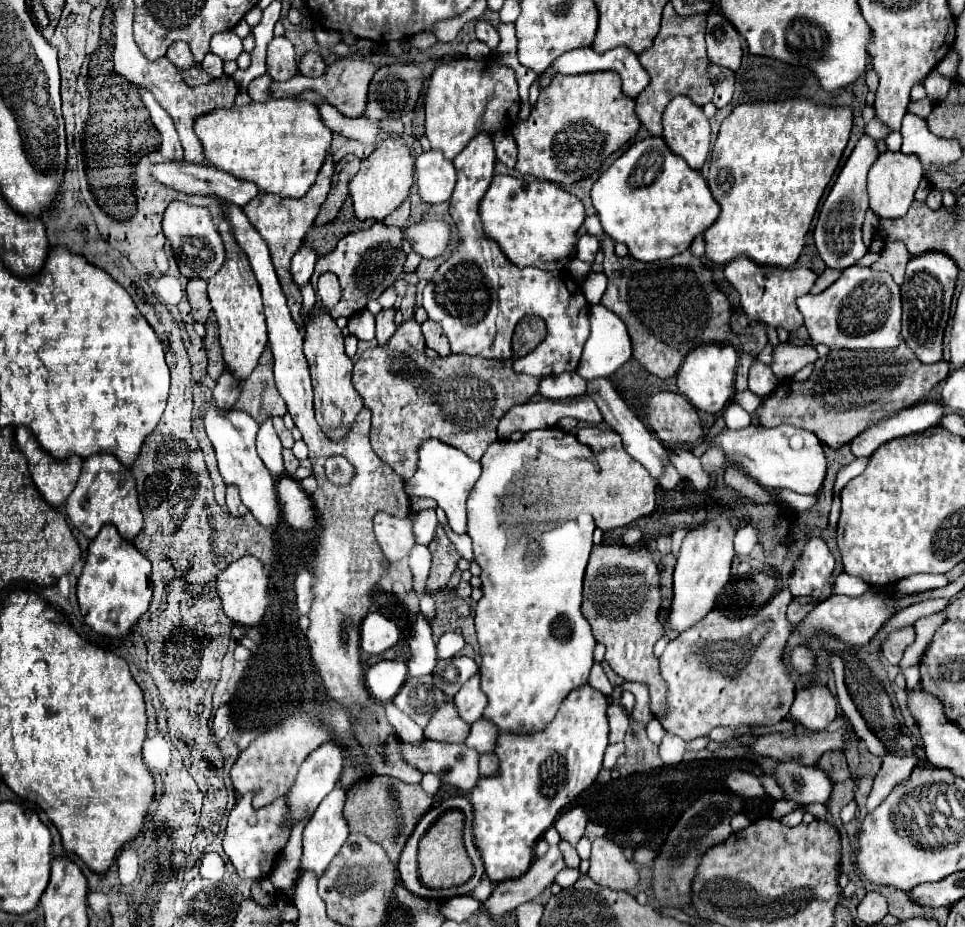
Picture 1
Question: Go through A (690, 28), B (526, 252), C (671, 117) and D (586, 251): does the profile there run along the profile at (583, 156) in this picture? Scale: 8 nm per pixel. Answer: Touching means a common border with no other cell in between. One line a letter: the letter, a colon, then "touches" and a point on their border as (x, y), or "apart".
A: touches (635, 111)
B: touches (542, 180)
C: apart
D: apart

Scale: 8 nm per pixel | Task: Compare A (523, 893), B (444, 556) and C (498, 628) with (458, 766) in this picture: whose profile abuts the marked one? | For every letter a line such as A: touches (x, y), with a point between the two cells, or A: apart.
A: apart
B: apart
C: apart

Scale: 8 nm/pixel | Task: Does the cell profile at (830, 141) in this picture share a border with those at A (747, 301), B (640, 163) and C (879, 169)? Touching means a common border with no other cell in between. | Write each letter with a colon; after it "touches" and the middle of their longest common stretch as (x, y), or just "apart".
A: touches (758, 264)
B: touches (717, 204)
C: apart

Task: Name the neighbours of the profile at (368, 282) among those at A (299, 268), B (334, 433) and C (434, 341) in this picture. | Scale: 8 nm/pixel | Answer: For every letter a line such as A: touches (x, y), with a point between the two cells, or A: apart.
A: touches (313, 269)
B: touches (329, 315)
C: apart

